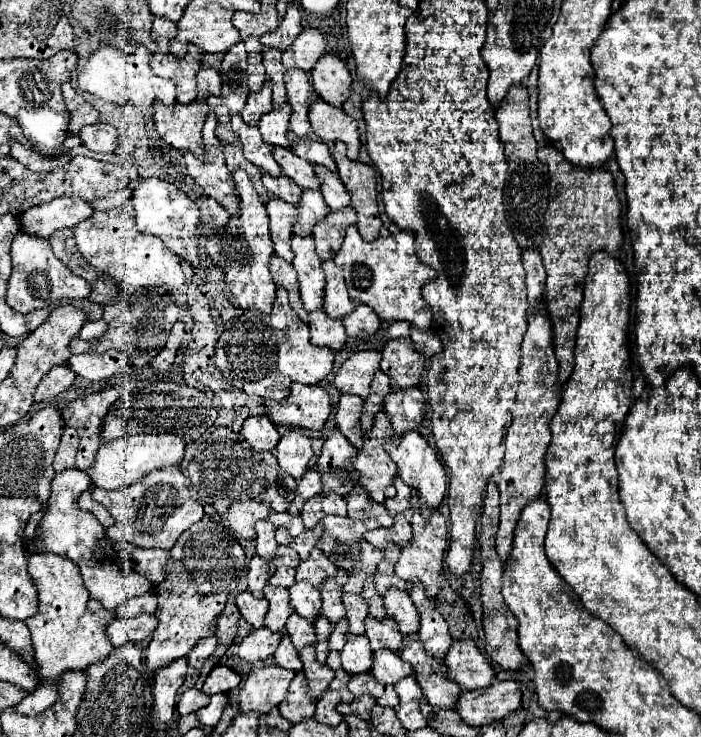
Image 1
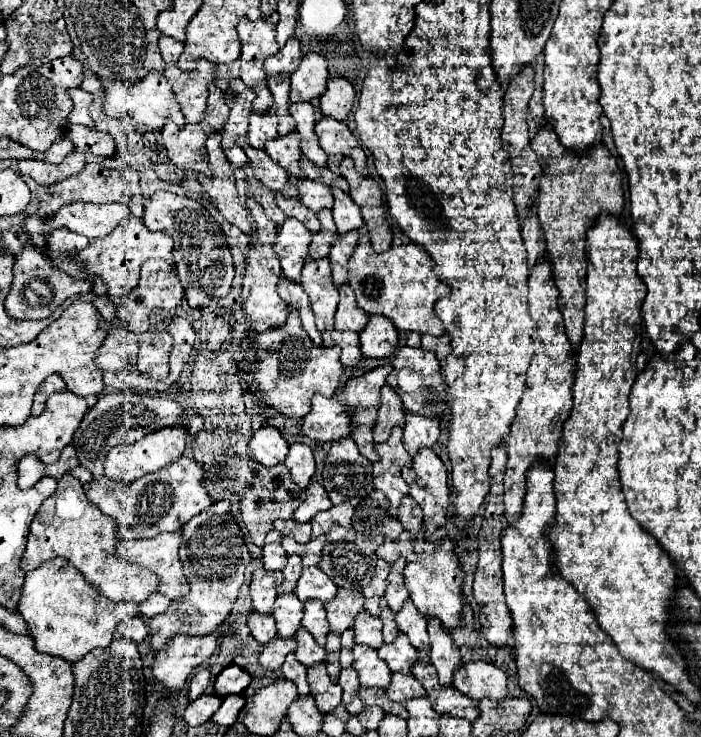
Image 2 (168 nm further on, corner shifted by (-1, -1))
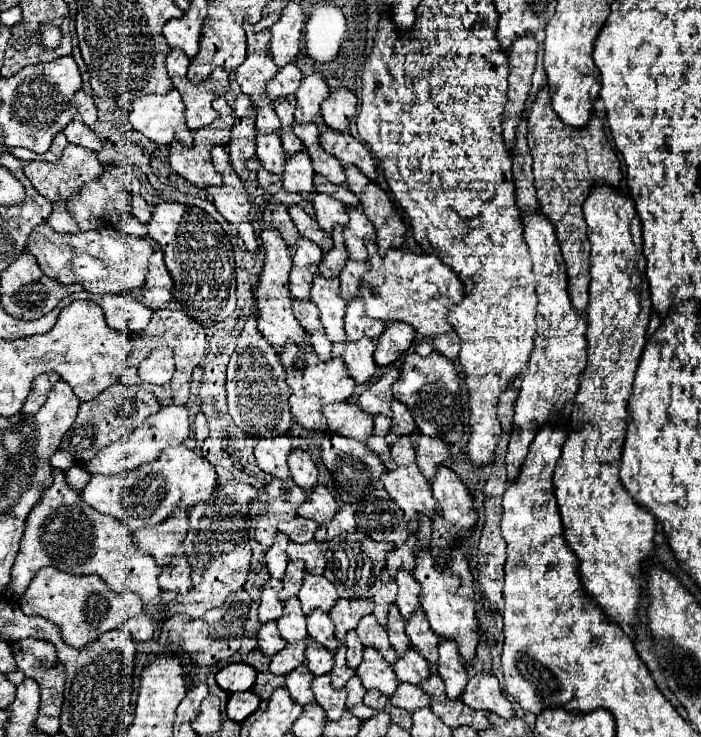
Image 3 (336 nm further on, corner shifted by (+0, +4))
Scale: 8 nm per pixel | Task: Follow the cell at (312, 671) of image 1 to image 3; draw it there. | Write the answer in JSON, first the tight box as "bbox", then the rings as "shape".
{"bbox":[313,675,347,721],"shape":[[[321,675],[321,677],[315,677],[315,681],[313,681],[313,693],[315,693],[315,701],[325,709],[327,719],[339,721],[339,717],[347,709],[345,707],[345,701],[347,701],[345,689],[333,689],[331,675]]]}

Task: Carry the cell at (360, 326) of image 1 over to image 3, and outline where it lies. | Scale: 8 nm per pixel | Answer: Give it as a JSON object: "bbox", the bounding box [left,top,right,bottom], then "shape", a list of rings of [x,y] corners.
{"bbox":[375,323,417,365],"shape":[[[387,323],[385,333],[377,339],[377,349],[375,349],[375,361],[377,365],[391,365],[395,363],[417,339],[417,331],[407,325],[407,323]]]}

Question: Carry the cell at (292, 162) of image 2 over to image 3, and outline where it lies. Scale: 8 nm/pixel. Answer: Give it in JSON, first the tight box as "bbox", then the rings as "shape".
{"bbox":[283,151,315,193],"shape":[[[305,151],[297,153],[295,157],[287,157],[285,173],[283,173],[283,187],[293,193],[313,193],[315,171],[311,167],[311,159]]]}

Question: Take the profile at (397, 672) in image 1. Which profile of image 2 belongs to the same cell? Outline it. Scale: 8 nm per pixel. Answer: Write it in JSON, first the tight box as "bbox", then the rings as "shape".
{"bbox":[386,672,424,702],"shape":[[[394,672],[392,674],[392,682],[386,688],[386,694],[390,700],[394,702],[404,702],[406,698],[414,698],[414,696],[424,696],[424,688],[418,682],[418,678],[414,678],[414,674],[400,674]]]}

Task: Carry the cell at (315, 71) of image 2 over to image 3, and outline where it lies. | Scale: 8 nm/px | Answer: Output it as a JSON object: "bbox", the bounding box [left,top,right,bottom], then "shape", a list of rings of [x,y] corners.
{"bbox":[295,73,329,123],"shape":[[[319,73],[305,77],[299,91],[297,91],[295,121],[297,123],[311,123],[311,121],[319,119],[321,101],[325,101],[325,95],[329,95],[329,87]]]}

